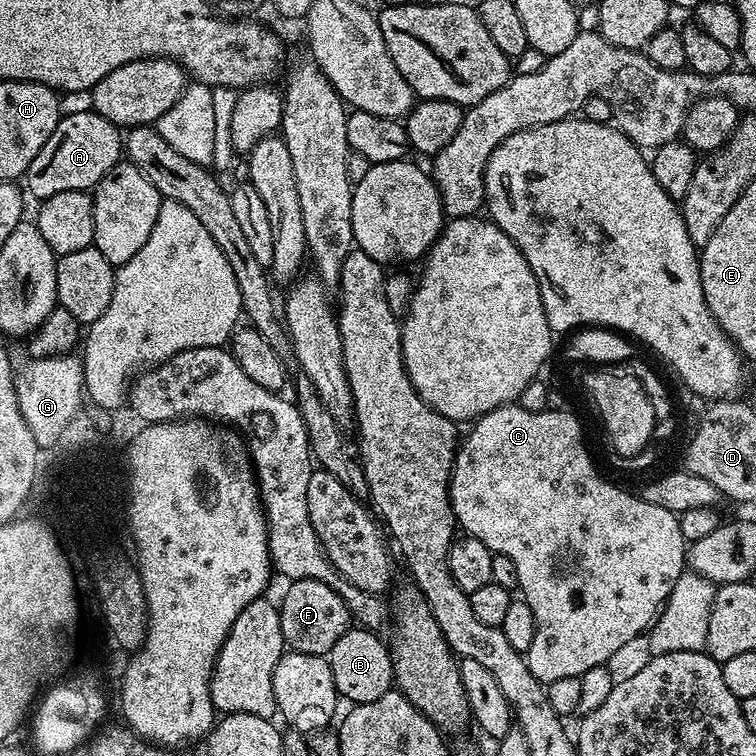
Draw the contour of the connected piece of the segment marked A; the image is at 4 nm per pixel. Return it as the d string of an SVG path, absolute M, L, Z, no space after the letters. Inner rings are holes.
M94 111L61 115L58 126L54 126L54 134L50 134L46 146L34 154L34 162L30 162L22 180L28 183L27 195L37 196L37 201L43 202L54 194L95 189L101 178L121 160L122 132L117 125Z

